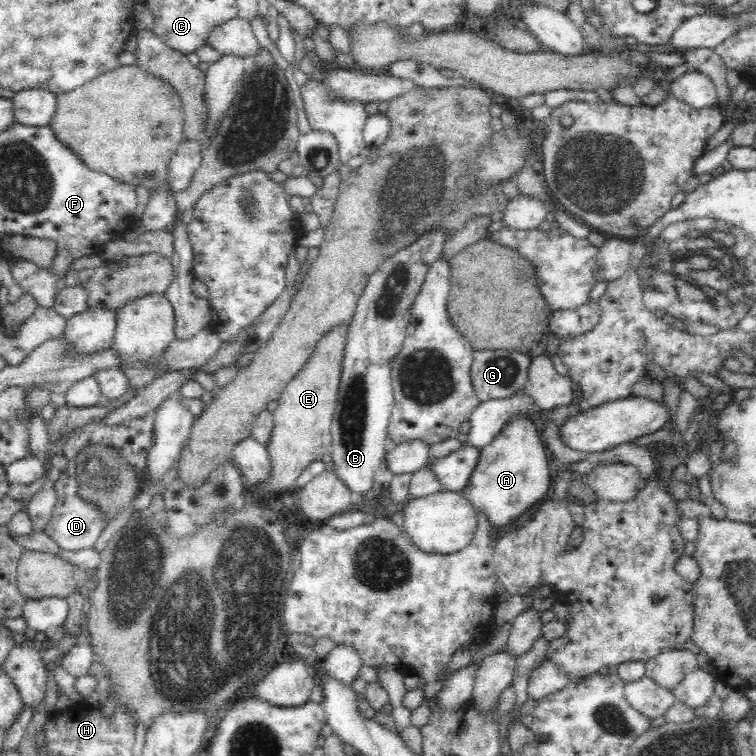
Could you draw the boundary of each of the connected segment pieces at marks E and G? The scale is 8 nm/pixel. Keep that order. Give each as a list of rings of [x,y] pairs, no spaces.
[[[348,324],[338,326],[320,338],[310,360],[277,398],[278,405],[272,412],[274,426],[265,444],[272,465],[270,476],[262,484],[246,485],[246,490],[266,494],[287,491],[296,485],[300,474],[310,462],[325,459],[329,455],[331,424],[338,394],[347,326]]]
[[[474,350],[469,368],[471,385],[478,400],[508,398],[527,382],[529,356],[518,351]]]

